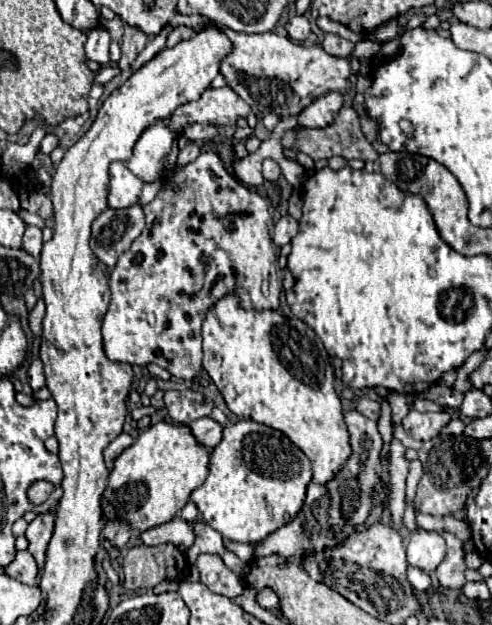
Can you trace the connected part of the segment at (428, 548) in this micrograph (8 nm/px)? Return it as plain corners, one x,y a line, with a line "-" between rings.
417,531
407,543
407,563
427,573
445,559
445,539
435,531

